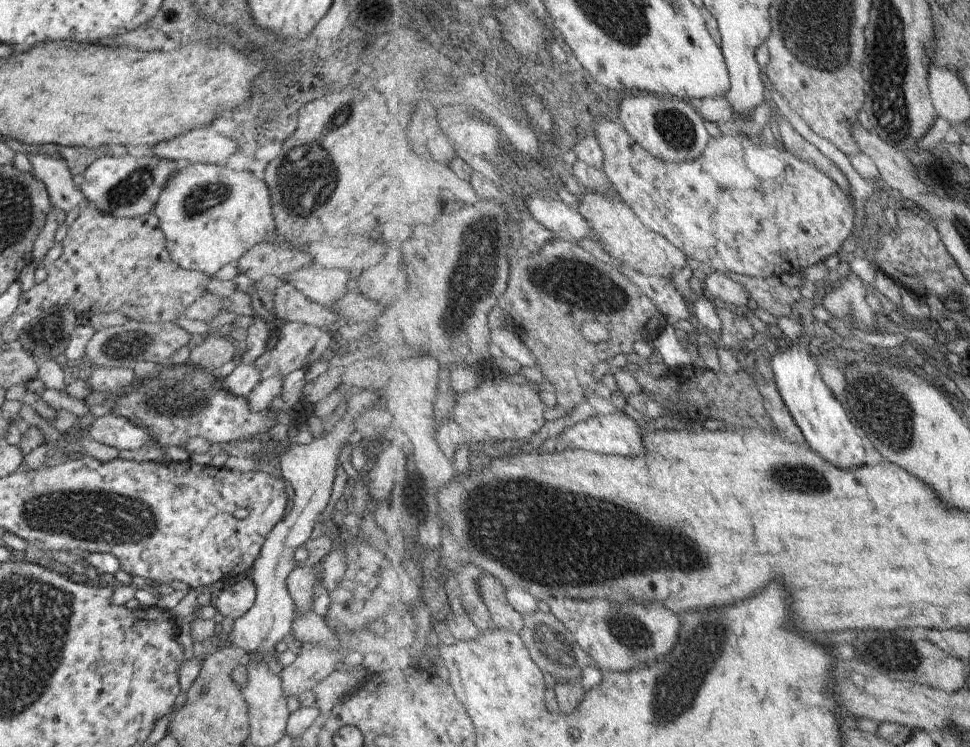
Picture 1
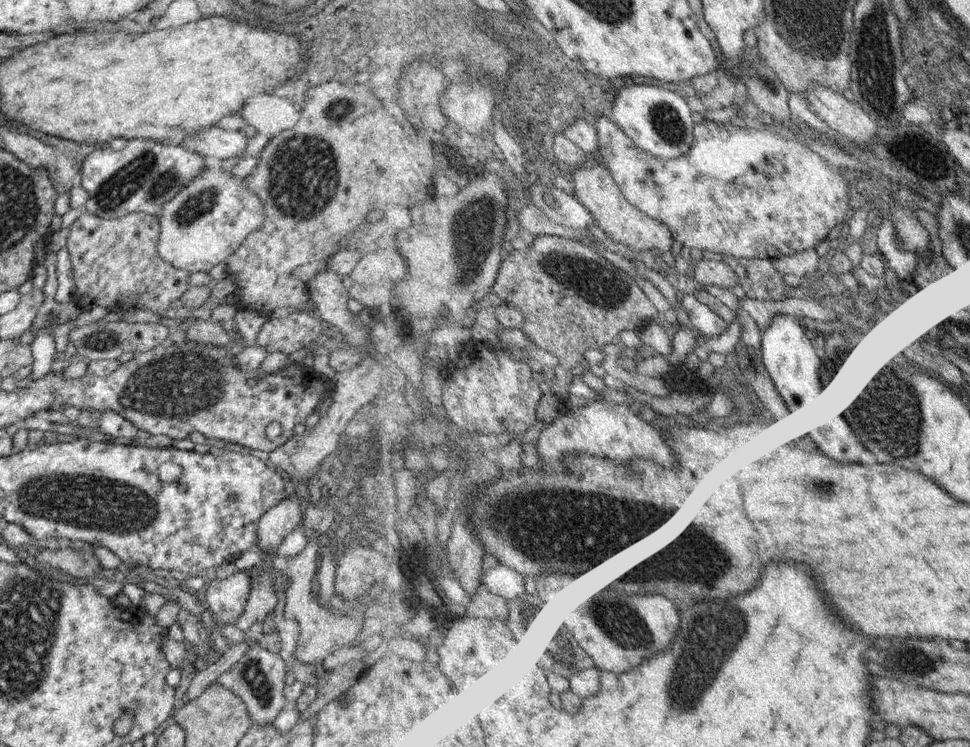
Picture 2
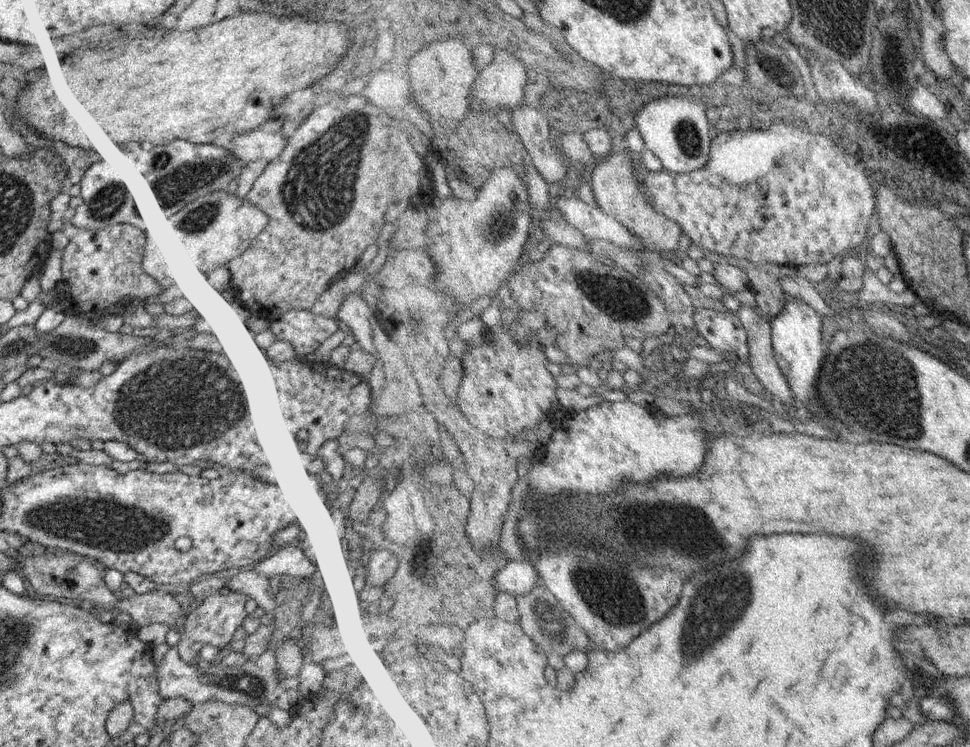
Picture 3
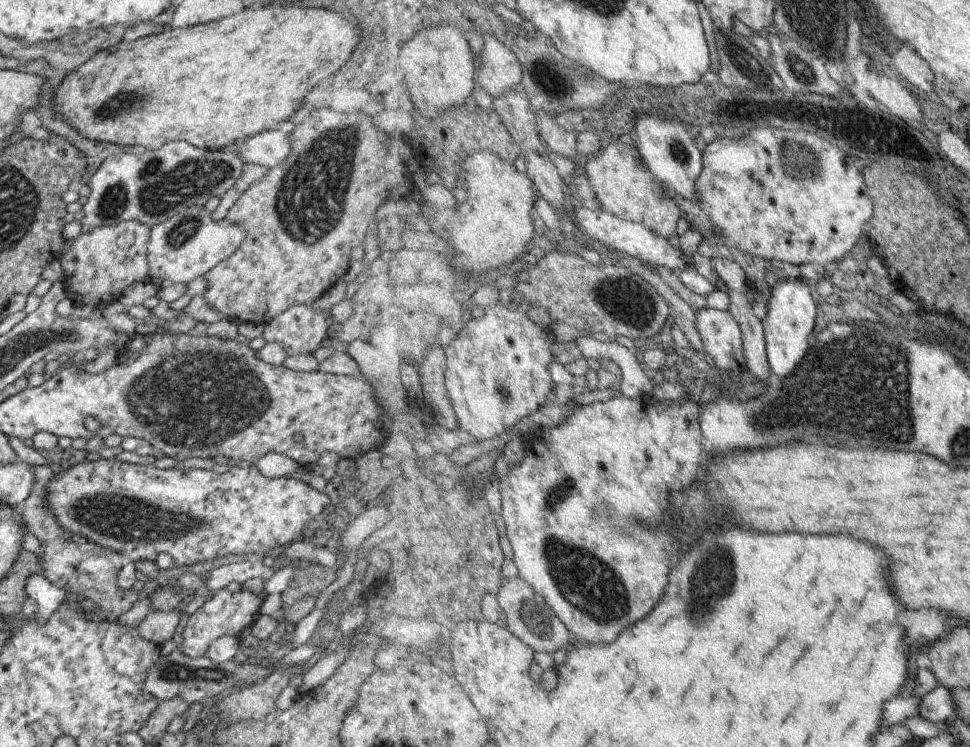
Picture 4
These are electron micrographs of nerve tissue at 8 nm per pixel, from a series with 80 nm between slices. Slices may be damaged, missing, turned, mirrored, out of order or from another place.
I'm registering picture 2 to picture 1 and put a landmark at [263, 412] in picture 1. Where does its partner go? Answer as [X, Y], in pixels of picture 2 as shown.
[253, 400]

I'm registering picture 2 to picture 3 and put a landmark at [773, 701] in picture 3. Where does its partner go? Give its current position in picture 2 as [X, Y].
[770, 718]

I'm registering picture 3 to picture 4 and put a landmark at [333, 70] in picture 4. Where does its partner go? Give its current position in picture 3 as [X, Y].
[339, 67]

